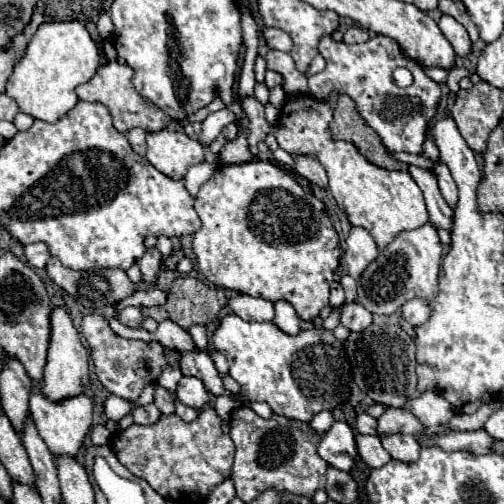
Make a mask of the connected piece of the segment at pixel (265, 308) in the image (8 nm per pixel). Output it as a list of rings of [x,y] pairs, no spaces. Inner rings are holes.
[[[236,296],[228,300],[228,306],[244,320],[256,320],[256,322],[272,322],[274,318],[274,304],[264,298],[254,296]]]

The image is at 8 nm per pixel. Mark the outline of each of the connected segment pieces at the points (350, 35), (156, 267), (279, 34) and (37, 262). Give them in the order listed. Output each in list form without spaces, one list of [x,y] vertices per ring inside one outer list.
[[[350,26],[346,32],[344,32],[344,42],[346,44],[356,44],[356,42],[366,42],[370,38],[368,30],[360,28],[360,26]]]
[[[156,248],[152,250],[146,250],[146,254],[136,262],[140,266],[140,272],[142,272],[142,280],[150,286],[156,284],[156,278],[158,278],[158,272],[160,272],[160,262],[162,262],[162,256]]]
[[[266,28],[266,30],[264,30],[264,38],[266,38],[266,42],[268,42],[270,48],[282,50],[282,52],[290,52],[290,50],[292,50],[292,38],[290,38],[284,30]]]
[[[28,244],[24,246],[24,256],[30,266],[34,268],[44,268],[48,262],[48,246],[46,244]]]

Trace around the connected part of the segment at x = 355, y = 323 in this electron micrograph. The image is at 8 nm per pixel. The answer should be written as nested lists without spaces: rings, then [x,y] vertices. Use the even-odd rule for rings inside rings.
[[[344,302],[342,306],[332,306],[332,312],[340,312],[340,324],[350,332],[362,332],[372,324],[372,314],[358,302]]]

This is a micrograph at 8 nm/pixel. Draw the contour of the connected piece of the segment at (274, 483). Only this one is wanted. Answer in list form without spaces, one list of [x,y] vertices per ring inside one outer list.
[[[240,406],[230,416],[230,438],[236,446],[232,480],[240,500],[254,500],[256,492],[268,488],[280,488],[308,498],[312,498],[316,490],[324,490],[326,470],[330,464],[318,456],[316,450],[322,436],[314,432],[310,424],[278,414],[264,420],[252,408]]]

